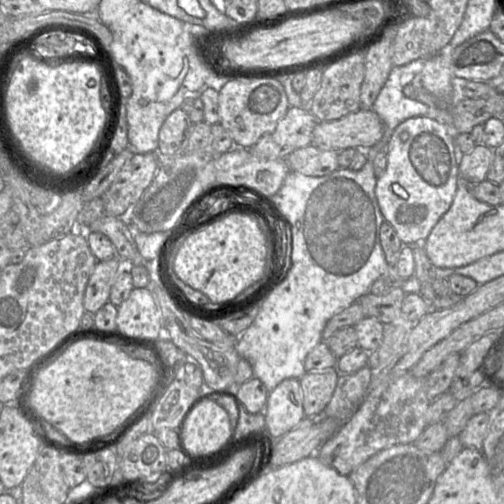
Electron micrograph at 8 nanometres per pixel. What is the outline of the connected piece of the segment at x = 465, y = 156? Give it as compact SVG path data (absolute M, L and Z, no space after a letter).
M484 144L476 145L468 153L460 153L460 176L470 184L487 179L488 171L494 160L494 149Z

